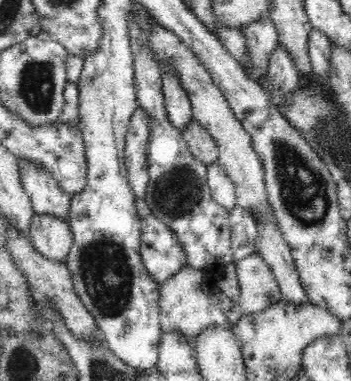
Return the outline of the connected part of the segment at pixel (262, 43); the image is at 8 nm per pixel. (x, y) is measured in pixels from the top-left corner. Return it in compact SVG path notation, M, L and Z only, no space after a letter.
M271 17L246 24L244 28L246 44L252 57L252 72L249 76L256 81L257 76L268 76L271 54L279 43L277 29Z

